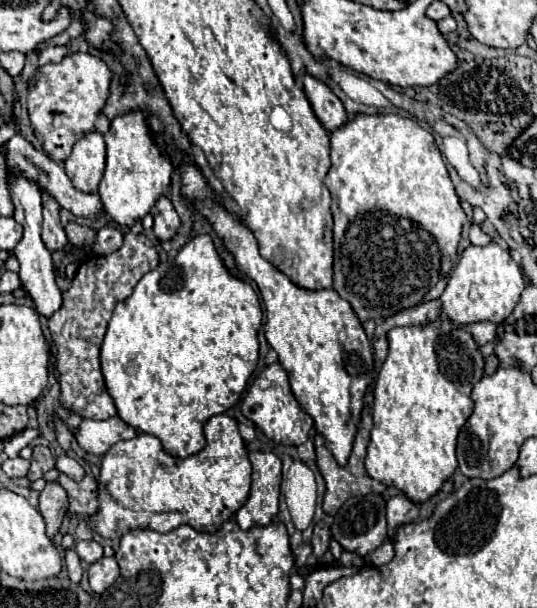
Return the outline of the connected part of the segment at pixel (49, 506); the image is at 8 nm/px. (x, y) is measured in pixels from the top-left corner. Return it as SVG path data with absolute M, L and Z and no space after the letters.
M57 480L47 482L43 492L39 494L39 510L41 510L41 516L45 518L47 534L51 538L59 532L67 506L69 506L69 500L67 500L65 488Z

